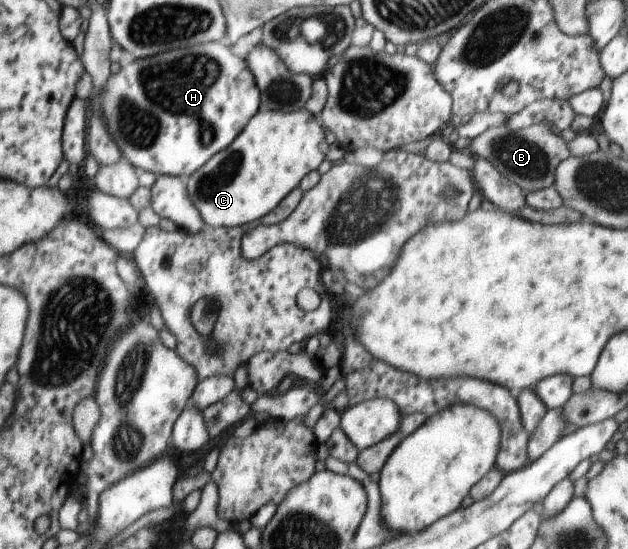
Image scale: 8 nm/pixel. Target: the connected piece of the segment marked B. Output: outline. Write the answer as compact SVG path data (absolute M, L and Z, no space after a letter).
M546 122L518 130L508 130L502 125L488 128L473 138L464 152L490 162L504 178L516 184L524 194L551 187L554 182L554 169L570 156L567 144Z

